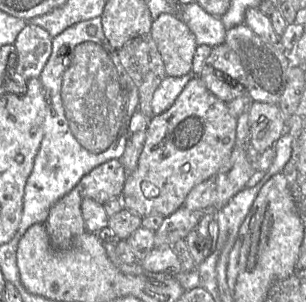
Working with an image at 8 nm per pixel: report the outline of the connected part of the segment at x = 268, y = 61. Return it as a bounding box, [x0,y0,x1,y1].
[225,23,289,104]

